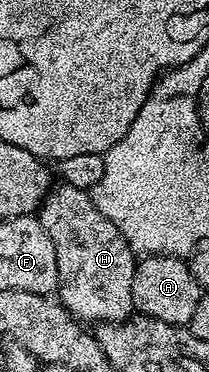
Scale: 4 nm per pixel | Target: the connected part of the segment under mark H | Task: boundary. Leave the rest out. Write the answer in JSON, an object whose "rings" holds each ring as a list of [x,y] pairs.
{"rings":[[[56,186],[41,204],[37,218],[57,249],[57,298],[68,313],[87,325],[122,323],[132,318],[133,273],[137,256],[121,237],[117,225],[97,209],[90,194],[79,187]]]}

